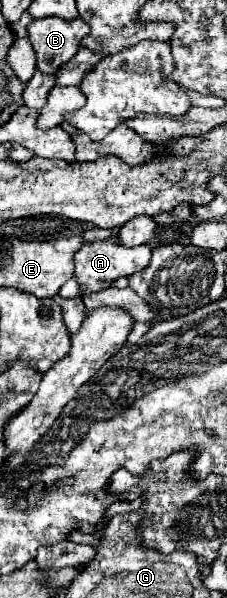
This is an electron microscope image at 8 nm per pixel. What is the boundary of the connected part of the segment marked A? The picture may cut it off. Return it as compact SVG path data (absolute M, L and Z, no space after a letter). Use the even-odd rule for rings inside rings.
M118 236L106 238L106 240L94 240L94 242L86 242L74 256L76 262L76 270L74 270L74 278L80 282L82 294L90 294L90 292L98 292L108 288L116 278L120 276L130 276L142 268L146 268L150 264L150 256L152 250L148 244L140 244L140 246L124 246L120 242Z

